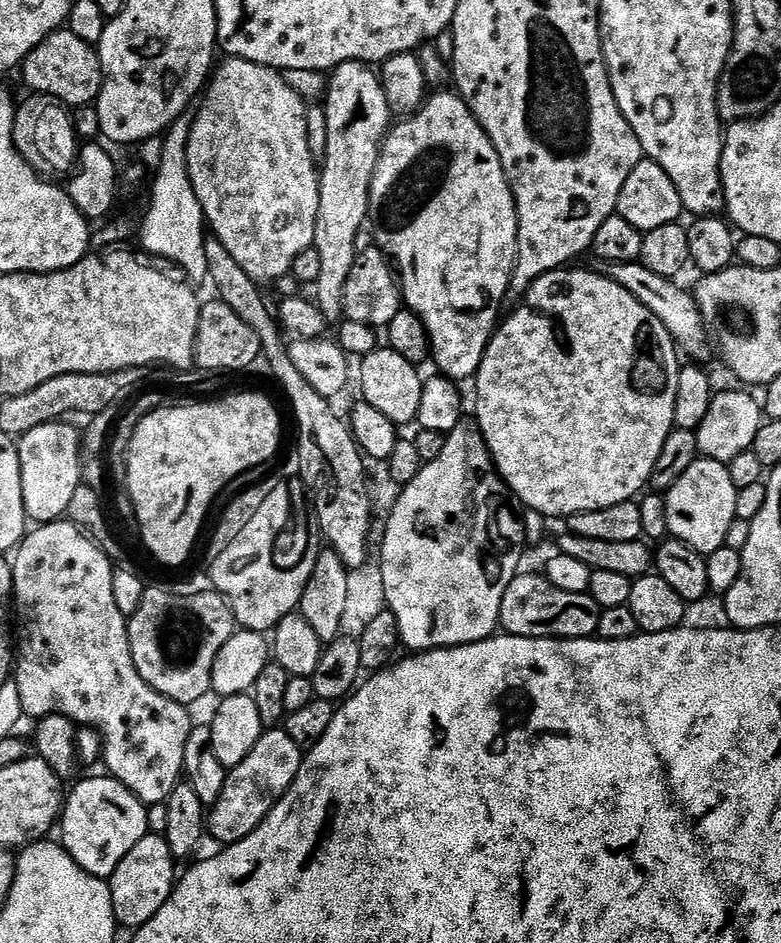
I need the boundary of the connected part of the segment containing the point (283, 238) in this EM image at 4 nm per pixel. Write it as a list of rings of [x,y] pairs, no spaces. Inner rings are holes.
[[[228,58],[225,61],[225,64],[213,74],[212,81],[208,84],[208,93],[205,94],[204,101],[201,102],[200,109],[197,110],[196,117],[192,120],[192,129],[188,132],[188,149],[183,149],[182,152],[183,163],[186,165],[188,183],[200,204],[200,209],[204,211],[207,227],[216,235],[217,242],[228,251],[229,258],[236,263],[233,265],[257,282],[276,280],[279,276],[287,277],[292,263],[296,261],[296,256],[309,251],[314,244],[312,225],[316,223],[316,203],[320,185],[317,169],[308,161],[308,144],[304,141],[304,107],[306,104],[279,71],[235,58]]]

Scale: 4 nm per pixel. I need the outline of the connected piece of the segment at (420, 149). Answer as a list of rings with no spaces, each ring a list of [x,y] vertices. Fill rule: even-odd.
[[[455,91],[440,92],[437,96],[429,95],[424,103],[411,113],[400,125],[393,127],[385,135],[384,142],[380,146],[380,154],[376,158],[376,169],[372,171],[372,181],[368,187],[368,214],[367,227],[372,227],[371,243],[387,254],[394,261],[394,272],[398,277],[398,287],[403,303],[407,311],[413,312],[424,323],[424,329],[428,335],[431,363],[436,363],[441,373],[453,382],[461,382],[467,378],[475,377],[480,365],[484,350],[492,339],[492,333],[498,324],[495,308],[504,300],[508,292],[508,272],[504,269],[504,263],[508,260],[508,247],[513,247],[514,232],[510,227],[510,221],[514,216],[511,192],[508,189],[507,180],[503,176],[499,160],[491,149],[487,137],[480,131],[478,123],[472,118],[472,113],[464,105],[464,101],[456,95]]]

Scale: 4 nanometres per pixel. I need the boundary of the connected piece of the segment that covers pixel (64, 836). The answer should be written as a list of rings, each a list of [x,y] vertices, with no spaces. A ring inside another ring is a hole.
[[[111,775],[92,776],[81,784],[72,788],[72,793],[67,793],[62,804],[62,811],[58,817],[58,829],[60,828],[59,843],[65,852],[74,858],[74,862],[80,869],[90,876],[106,878],[111,875],[116,864],[133,849],[143,836],[149,835],[148,808],[140,799],[125,786],[122,781],[112,779]]]

